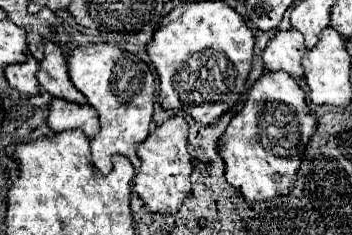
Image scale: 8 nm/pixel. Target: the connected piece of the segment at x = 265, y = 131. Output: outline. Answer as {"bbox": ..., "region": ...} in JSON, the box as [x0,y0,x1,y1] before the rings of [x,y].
{"bbox":[218,72,316,204],"region":[[[286,72],[262,74],[248,92],[242,110],[230,120],[218,140],[218,154],[226,166],[226,180],[248,204],[272,200],[290,190],[298,162],[310,134],[314,134],[316,114],[306,104],[306,94]]]}

